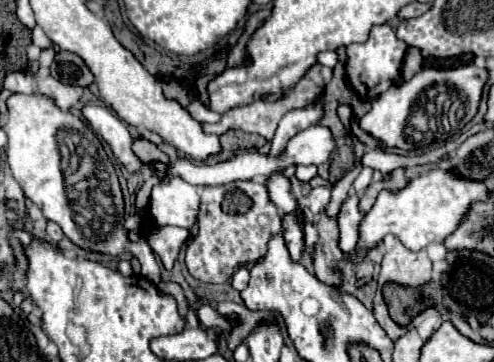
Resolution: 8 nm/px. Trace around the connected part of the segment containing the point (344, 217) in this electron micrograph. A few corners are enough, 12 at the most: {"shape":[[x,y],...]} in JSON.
{"shape":[[351,191],[337,215],[339,247],[357,245],[359,197]]}

